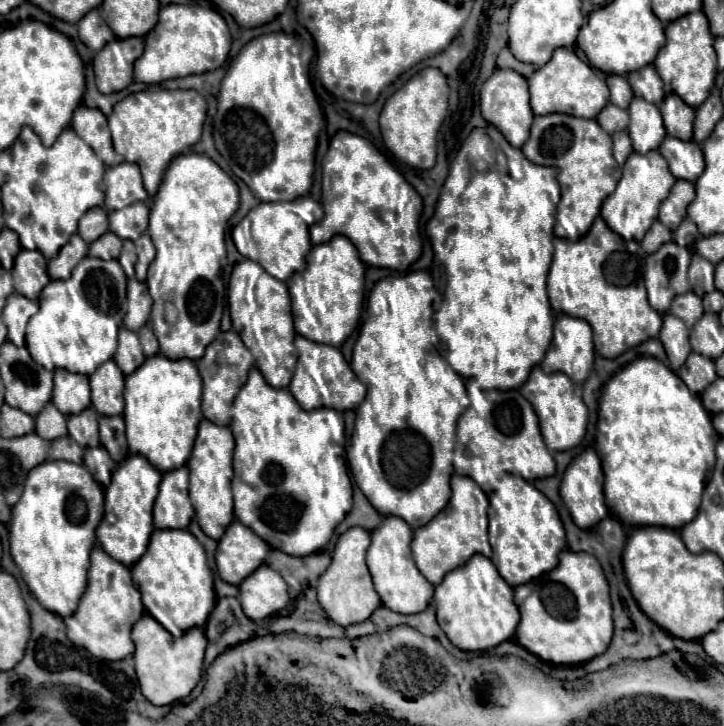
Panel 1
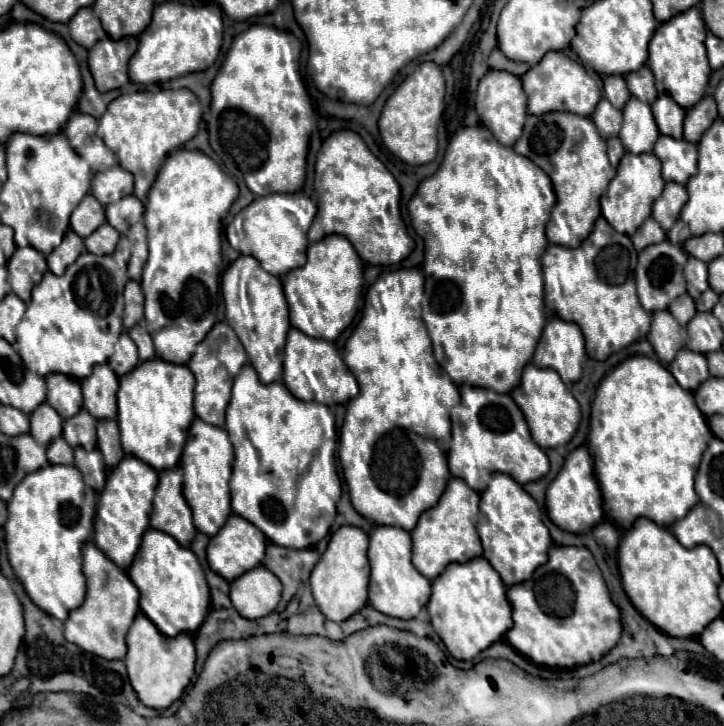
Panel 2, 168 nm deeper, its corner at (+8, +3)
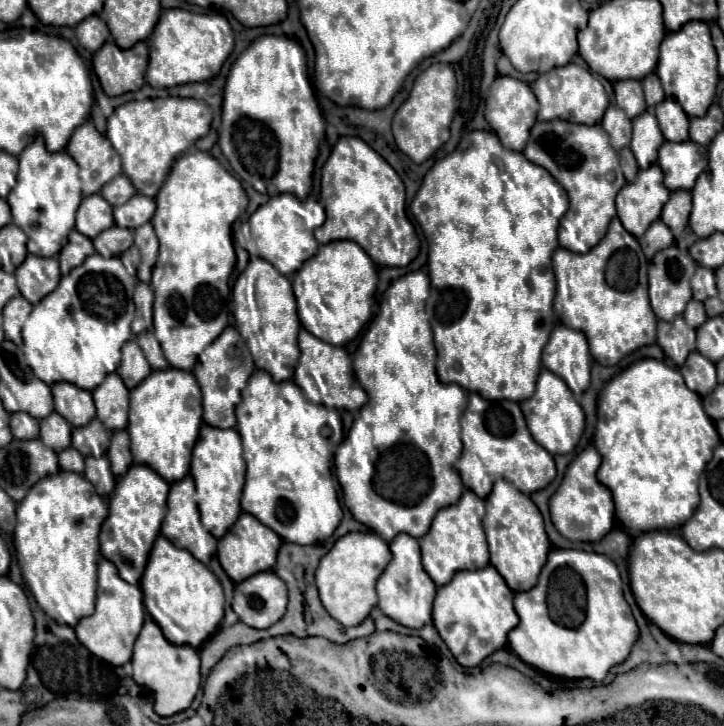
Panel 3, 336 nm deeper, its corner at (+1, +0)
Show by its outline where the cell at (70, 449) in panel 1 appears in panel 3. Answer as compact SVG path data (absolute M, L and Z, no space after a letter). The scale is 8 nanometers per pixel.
M67 448L59 454L59 466L61 470L75 470L75 474L83 474L85 460L75 448Z

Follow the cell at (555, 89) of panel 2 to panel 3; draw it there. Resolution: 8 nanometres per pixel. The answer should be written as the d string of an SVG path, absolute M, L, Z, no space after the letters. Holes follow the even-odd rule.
M569 62L567 66L561 68L553 68L551 72L541 74L533 84L531 84L537 100L539 100L539 114L537 120L539 122L549 122L555 118L563 118L565 122L575 122L575 124L599 124L605 108L609 106L609 98L607 92L603 88L603 84L583 66L577 66L573 62ZM559 78L559 86L551 86L551 80Z

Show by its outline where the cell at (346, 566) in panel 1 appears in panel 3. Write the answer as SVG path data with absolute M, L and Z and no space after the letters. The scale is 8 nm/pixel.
M349 532L321 558L315 570L319 598L325 610L343 626L357 626L377 604L375 582L391 560L389 544L375 532Z

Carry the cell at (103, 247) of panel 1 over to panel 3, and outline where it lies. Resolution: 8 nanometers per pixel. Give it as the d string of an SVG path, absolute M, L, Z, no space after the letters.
M111 226L107 230L103 230L95 240L93 246L95 250L109 258L109 256L119 256L121 252L125 252L129 246L133 244L133 230L123 230L119 226Z

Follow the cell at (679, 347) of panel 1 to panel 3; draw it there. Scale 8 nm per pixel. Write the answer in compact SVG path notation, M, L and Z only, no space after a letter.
M681 316L673 322L659 322L657 344L677 366L681 366L689 352L695 350L695 330L689 328Z

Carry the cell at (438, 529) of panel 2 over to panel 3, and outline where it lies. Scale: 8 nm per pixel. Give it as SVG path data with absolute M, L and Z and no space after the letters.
M465 490L455 506L441 508L433 518L431 530L419 540L419 544L423 554L423 568L427 570L435 586L445 586L447 582L451 582L453 574L459 570L477 570L489 564L487 540L481 526L483 514L485 514L483 500L471 490Z

